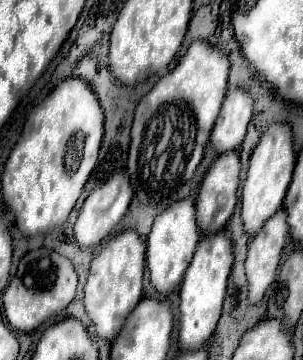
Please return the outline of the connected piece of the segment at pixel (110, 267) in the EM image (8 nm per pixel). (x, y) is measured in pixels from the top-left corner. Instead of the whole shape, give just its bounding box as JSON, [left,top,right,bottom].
[84,230,146,340]

